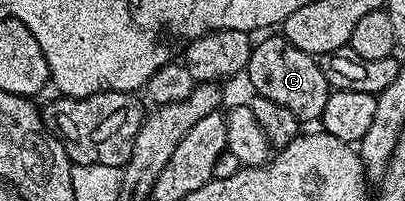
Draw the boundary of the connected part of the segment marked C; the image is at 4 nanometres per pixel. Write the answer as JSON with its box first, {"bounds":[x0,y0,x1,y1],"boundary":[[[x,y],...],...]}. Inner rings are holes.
{"bounds":[247,36,331,124],"boundary":[[[283,36],[265,38],[254,45],[247,75],[253,85],[252,93],[259,98],[275,100],[275,104],[283,104],[303,124],[316,123],[320,119],[323,108],[327,108],[327,100],[331,87],[327,76],[323,76],[320,61],[314,55],[303,52],[303,48],[295,48]]]}

